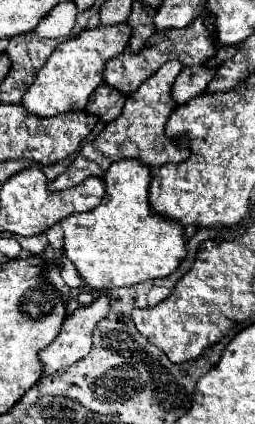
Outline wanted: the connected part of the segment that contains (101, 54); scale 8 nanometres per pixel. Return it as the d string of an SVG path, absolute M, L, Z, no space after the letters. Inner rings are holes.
M126 24L120 26L98 26L92 30L82 30L78 38L64 40L56 46L54 54L48 58L46 66L38 72L38 78L30 86L30 90L24 94L22 104L32 112L38 114L40 118L50 118L56 114L64 114L68 110L84 110L88 96L104 82L102 72L104 64L118 56L124 48L126 42L130 40L130 26L128 26L128 36L124 34Z

